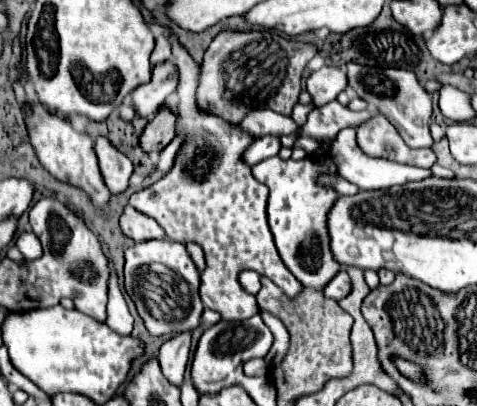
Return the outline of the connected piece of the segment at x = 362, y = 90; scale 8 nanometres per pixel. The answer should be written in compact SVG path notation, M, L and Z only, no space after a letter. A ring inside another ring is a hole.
M348 63L346 65L348 75L348 87L356 91L360 99L374 105L384 117L390 119L390 123L398 129L402 139L408 147L420 149L420 147L432 147L432 135L430 135L430 115L432 115L432 99L424 91L424 87L418 83L414 71L408 69L370 69L366 65Z

